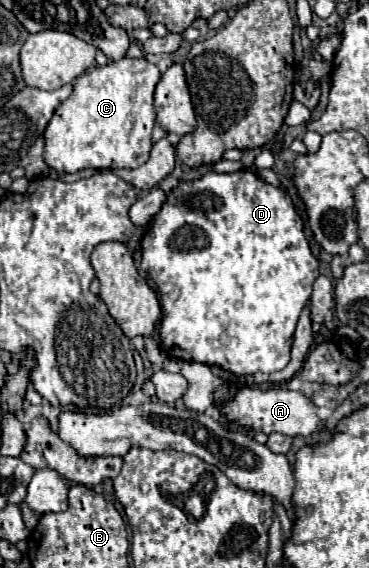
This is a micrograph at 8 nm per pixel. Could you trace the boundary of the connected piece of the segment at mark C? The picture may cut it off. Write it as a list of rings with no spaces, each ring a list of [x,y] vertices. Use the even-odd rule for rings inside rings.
[[[122,58],[118,62],[96,66],[94,70],[82,74],[74,82],[74,92],[68,100],[60,104],[54,112],[48,128],[44,132],[44,162],[56,172],[80,172],[86,168],[138,168],[150,156],[152,148],[152,128],[154,128],[154,88],[160,80],[160,70],[146,58]]]

